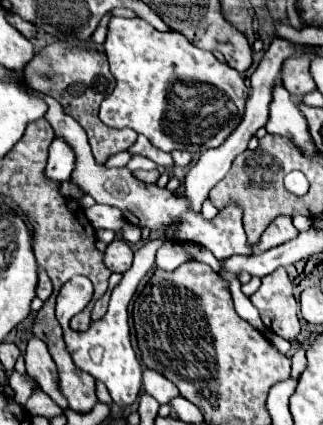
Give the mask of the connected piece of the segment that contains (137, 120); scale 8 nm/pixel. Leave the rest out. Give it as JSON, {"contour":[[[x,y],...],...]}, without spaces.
{"contour":[[[113,17],[105,41],[105,55],[109,59],[111,73],[117,79],[117,87],[101,103],[99,119],[115,129],[131,127],[133,131],[145,135],[161,151],[183,149],[189,153],[203,153],[205,149],[219,147],[233,133],[233,129],[243,117],[247,87],[243,83],[241,73],[231,69],[227,63],[217,61],[211,51],[195,47],[187,41],[185,35],[177,31],[161,33],[139,17]]]}

